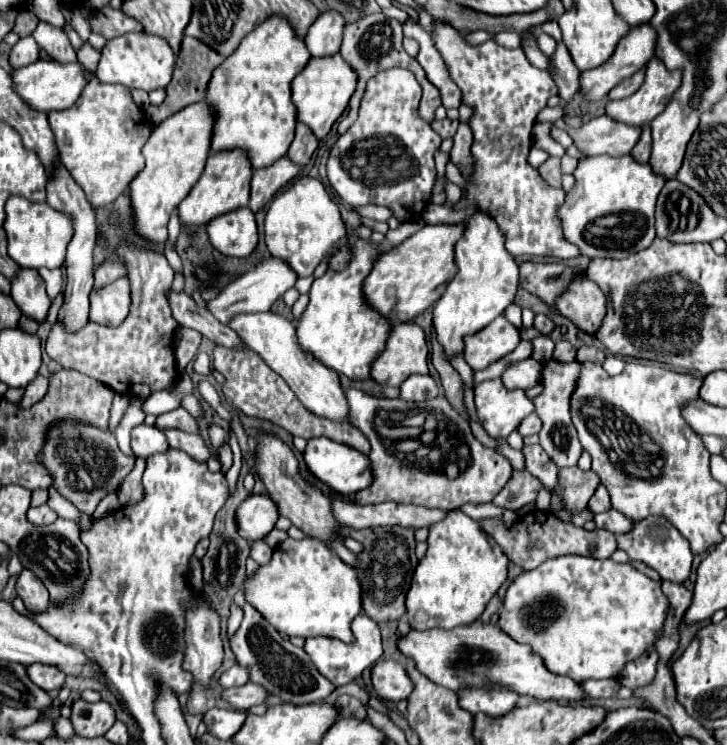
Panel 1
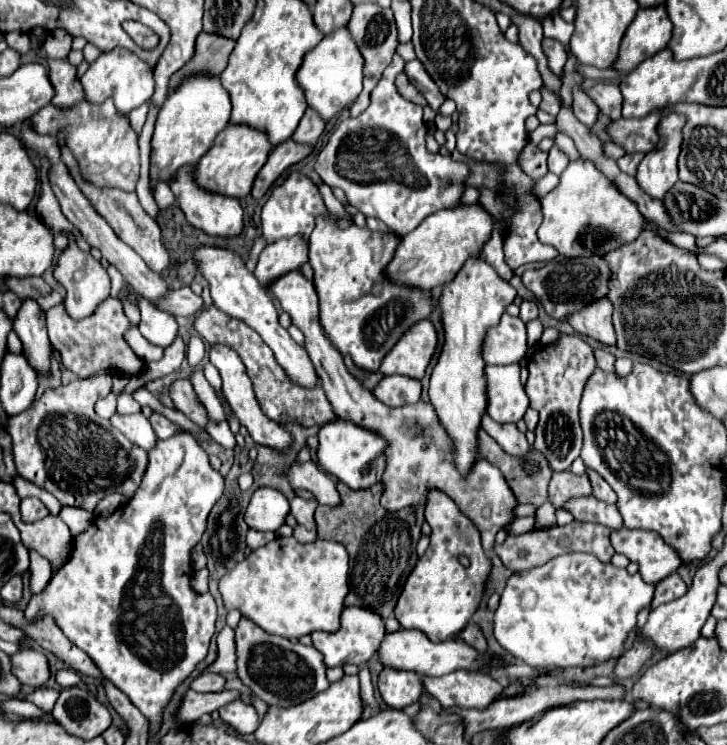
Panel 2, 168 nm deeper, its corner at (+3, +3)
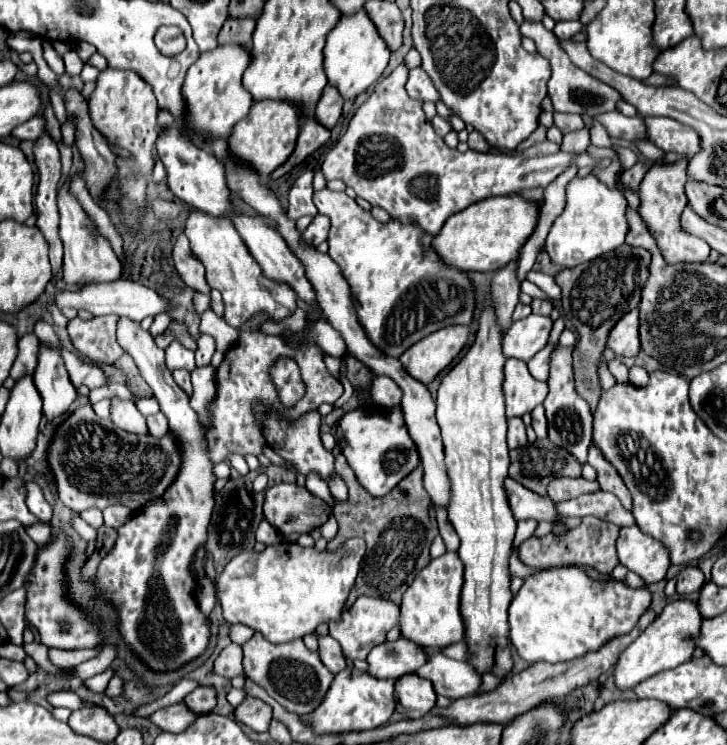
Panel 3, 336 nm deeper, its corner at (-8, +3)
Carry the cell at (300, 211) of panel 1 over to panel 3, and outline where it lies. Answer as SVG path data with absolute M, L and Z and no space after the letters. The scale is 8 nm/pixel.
M305 171L299 175L289 191L289 207L287 207L287 217L289 219L299 219L303 215L317 217L317 207L313 205L313 171Z

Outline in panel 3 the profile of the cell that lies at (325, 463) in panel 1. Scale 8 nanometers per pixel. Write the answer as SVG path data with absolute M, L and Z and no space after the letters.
M359 407L349 411L337 423L337 445L345 455L357 481L375 497L387 495L403 477L407 477L419 463L415 443L407 433L401 409Z

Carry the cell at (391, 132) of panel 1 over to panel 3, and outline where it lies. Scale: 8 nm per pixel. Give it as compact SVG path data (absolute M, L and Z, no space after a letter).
M401 63L389 77L381 79L371 97L357 109L353 119L347 125L345 135L339 139L339 143L327 153L321 171L325 179L341 179L347 187L351 187L357 197L363 197L373 207L385 209L393 219L401 223L417 223L425 233L435 235L445 219L485 197L491 195L509 195L521 189L529 187L545 187L549 185L569 163L575 163L577 167L595 165L597 161L591 159L587 153L579 157L571 157L563 151L549 157L539 159L525 159L519 155L491 155L491 153L477 153L467 151L459 153L457 149L449 149L443 139L433 131L431 121L423 113L423 101L411 99L405 91L409 69L405 63Z

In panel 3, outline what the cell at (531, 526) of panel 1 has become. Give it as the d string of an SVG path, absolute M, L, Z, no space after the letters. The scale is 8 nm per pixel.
M583 517L581 525L567 531L565 537L561 535L547 535L547 537L529 537L527 541L523 541L519 545L519 559L521 563L525 563L527 567L533 569L549 569L549 567L563 567L563 565L573 565L573 563L581 563L581 565L589 565L593 569L597 569L599 573L609 575L615 565L619 563L617 559L617 543L619 537L619 527L615 527L609 521L597 519L597 517Z

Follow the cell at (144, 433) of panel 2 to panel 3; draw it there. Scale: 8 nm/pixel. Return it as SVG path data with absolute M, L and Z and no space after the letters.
M111 399L111 421L131 433L137 435L147 435L147 421L145 417L139 413L139 409L135 407L135 403L131 401L119 401L119 399Z

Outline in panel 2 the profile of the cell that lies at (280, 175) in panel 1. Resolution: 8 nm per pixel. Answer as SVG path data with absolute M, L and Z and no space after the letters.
M286 139L284 143L276 145L272 149L266 165L256 175L256 181L254 181L254 187L252 187L252 197L260 199L284 169L288 169L290 165L308 157L312 153L312 149L314 149L312 145L306 145L306 143L300 145L294 139Z

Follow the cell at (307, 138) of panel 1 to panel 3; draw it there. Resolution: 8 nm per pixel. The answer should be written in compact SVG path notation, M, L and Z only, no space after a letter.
M327 85L319 103L317 103L317 109L315 109L315 119L325 127L325 129L333 129L337 119L341 117L341 107L343 107L343 97L331 87Z

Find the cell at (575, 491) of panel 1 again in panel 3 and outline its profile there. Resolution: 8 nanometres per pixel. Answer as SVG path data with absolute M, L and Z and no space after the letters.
M577 477L577 479L553 479L547 487L549 491L549 497L559 503L559 501L567 501L567 499L575 499L583 493L595 493L599 491L599 483L597 481L587 481L583 477Z

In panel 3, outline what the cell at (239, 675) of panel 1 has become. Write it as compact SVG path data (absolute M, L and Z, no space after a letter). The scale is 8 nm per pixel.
M197 687L193 693L189 693L183 699L189 707L195 707L195 711L209 713L217 705L217 691L215 687Z

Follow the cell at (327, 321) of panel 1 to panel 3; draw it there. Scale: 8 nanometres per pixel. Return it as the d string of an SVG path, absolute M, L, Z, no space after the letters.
M323 189L323 191L317 191L313 195L313 201L315 201L315 207L319 209L321 215L327 215L329 221L331 221L331 231L329 231L329 257L341 267L341 273L343 277L349 281L349 287L351 287L351 295L353 299L357 301L357 321L359 325L363 327L367 339L379 349L383 351L385 355L389 357L399 357L403 351L407 351L413 343L417 343L419 339L427 337L429 333L441 329L441 327L449 327L449 325L469 325L471 319L473 319L473 309L475 309L475 297L473 297L473 287L471 287L471 281L467 279L467 273L465 271L455 271L455 267L443 267L435 255L435 251L431 249L431 235L419 231L419 227L415 223L409 223L409 225L403 225L395 219L391 219L389 223L379 223L371 217L369 211L363 211L351 197L347 197L345 193L337 193L337 191L331 191L331 189Z

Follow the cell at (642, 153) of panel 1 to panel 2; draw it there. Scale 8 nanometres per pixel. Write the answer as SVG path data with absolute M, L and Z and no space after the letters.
M630 153L630 155L624 155L622 159L618 159L618 167L620 167L620 171L624 171L628 175L636 175L636 167L642 159L644 159L644 153Z

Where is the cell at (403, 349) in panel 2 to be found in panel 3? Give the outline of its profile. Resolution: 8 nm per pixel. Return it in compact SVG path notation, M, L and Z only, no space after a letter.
M465 325L443 327L415 343L415 347L409 347L399 361L411 377L429 385L459 355L467 337L469 327Z

